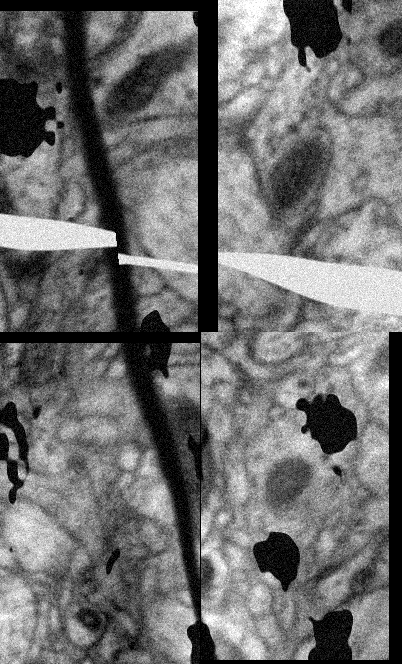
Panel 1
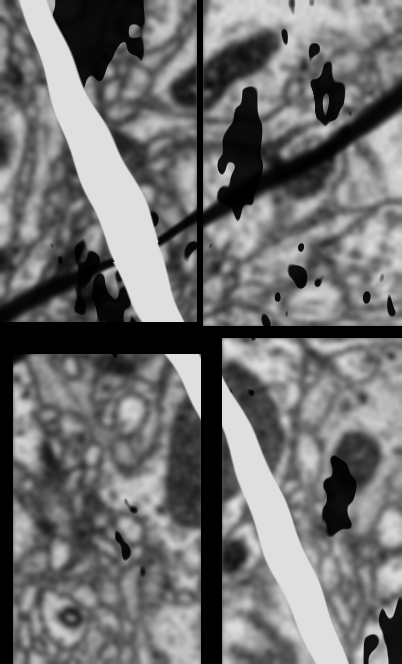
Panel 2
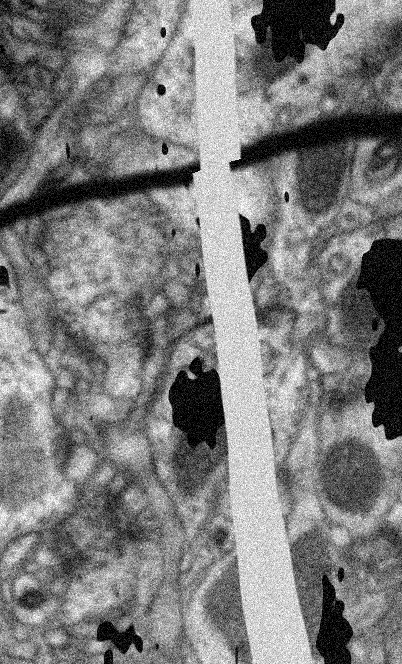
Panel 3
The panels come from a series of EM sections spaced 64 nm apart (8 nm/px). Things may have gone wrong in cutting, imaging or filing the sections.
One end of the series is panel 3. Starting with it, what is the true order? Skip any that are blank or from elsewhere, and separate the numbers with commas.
3, 2, 1

